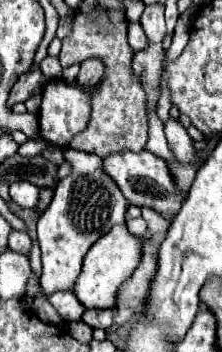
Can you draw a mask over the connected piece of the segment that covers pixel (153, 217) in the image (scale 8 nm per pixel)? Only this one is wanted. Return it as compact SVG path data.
M141 207L142 217L147 223L147 232L153 234L166 234L170 222L157 214L153 209Z

